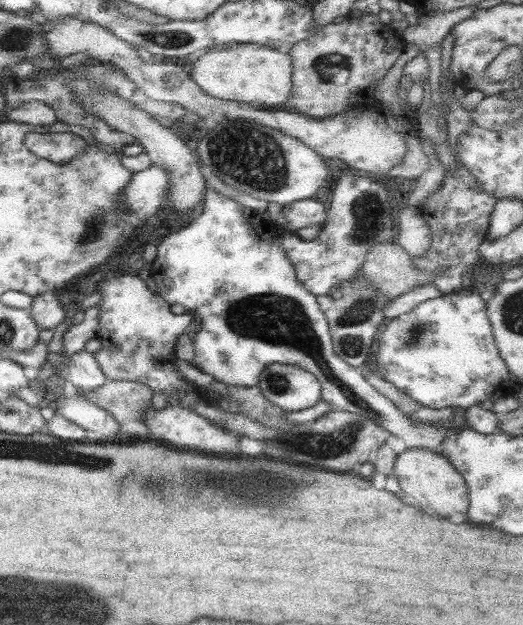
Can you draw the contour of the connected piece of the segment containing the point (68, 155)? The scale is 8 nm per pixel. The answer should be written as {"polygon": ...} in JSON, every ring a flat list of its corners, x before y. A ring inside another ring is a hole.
{"polygon":[[31,131,24,136,23,146,38,158,44,158,54,164,68,164,76,156,82,155,85,143,78,137,57,134,36,134]]}

